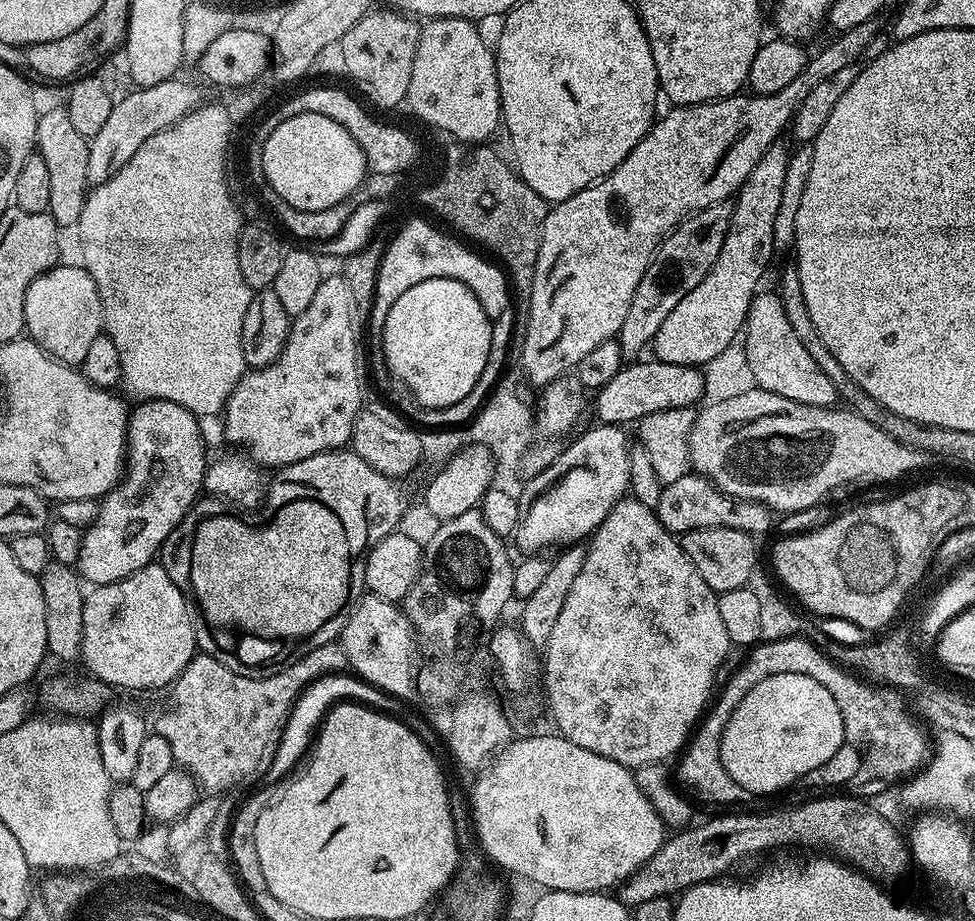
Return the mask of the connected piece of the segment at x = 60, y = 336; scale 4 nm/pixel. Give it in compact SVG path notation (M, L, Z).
M57 266L43 272L26 290L24 327L34 343L63 364L83 365L94 338L102 335L104 311L94 278L83 266Z

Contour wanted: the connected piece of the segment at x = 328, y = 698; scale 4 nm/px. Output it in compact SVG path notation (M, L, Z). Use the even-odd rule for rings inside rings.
M329 674L312 681L301 692L299 699L296 700L291 710L291 716L287 719L287 724L284 727L282 738L279 740L278 750L275 751L272 765L266 769L266 777L268 776L270 783L278 783L277 785L279 785L293 771L292 768L296 768L301 763L301 757L307 755L319 731L319 726L328 712L332 710L334 705L348 701L362 703L375 711L382 711L392 716L400 714L399 711L403 704L403 701L399 697L391 696L380 688L376 688L352 674ZM282 750L300 750L301 757L288 756L288 758L280 758Z

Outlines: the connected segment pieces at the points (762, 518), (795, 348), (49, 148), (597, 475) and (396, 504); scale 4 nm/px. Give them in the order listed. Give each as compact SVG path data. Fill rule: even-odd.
M687 474L676 482L663 485L654 511L661 526L673 534L683 534L699 528L729 528L747 532L753 538L760 538L763 532L772 532L774 528L772 509L753 500L739 500L737 496L727 496L699 474Z
M757 291L748 317L744 319L742 343L757 388L770 394L782 394L782 398L790 398L806 406L827 408L837 403L838 393L834 382L822 374L822 366L818 366L818 362L814 362L814 358L810 358L810 354L803 348L802 342L798 342L775 291Z
M67 107L41 111L36 121L36 148L43 157L50 173L50 206L48 211L61 229L79 225L84 203L88 201L90 185L86 178L88 162L88 140L70 122Z
M597 423L595 427L586 429L573 444L564 444L553 464L523 485L523 492L519 497L520 517L514 533L514 541L521 548L521 553L540 554L548 550L544 548L559 549L591 537L616 502L625 499L630 482L630 443L628 444L628 436L624 433L627 431L615 424Z
M337 450L314 454L310 458L302 458L302 462L284 465L273 476L276 477L270 480L267 485L266 495L262 500L263 504L274 504L276 500L286 502L286 500L296 500L296 498L304 498L304 496L324 498L324 502L328 502L330 506L338 506L338 504L370 504L370 516L376 516L376 518L372 518L376 524L386 522L386 518L388 518L388 529L392 532L401 527L400 519L404 516L404 492L396 485L399 483L393 477L374 470L374 466L370 466L354 451Z

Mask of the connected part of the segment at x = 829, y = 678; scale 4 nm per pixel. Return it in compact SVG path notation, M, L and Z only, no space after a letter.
M795 634L780 640L757 643L749 651L753 652L733 670L732 677L725 682L724 689L720 692L720 697L718 692L679 757L680 780L686 787L693 788L698 795L705 796L716 804L736 804L740 799L745 799L744 788L738 786L738 782L734 782L734 778L730 778L730 774L726 774L726 768L722 766L720 739L738 702L742 702L744 695L756 685L757 679L783 672L797 672L806 674L806 678L818 678L818 682L822 682L822 686L830 690L831 697L838 704L838 710L842 712L847 746L840 748L834 758L822 762L818 770L810 770L810 774L804 776L803 787L840 790L855 776L856 788L864 788L864 798L874 798L879 792L886 791L891 784L899 785L907 781L925 763L930 752L930 740L928 744L924 737L925 725L917 719L912 708L908 709L907 702L900 697L903 695L894 687L877 686L845 670L832 657L820 648L816 649L801 636Z

